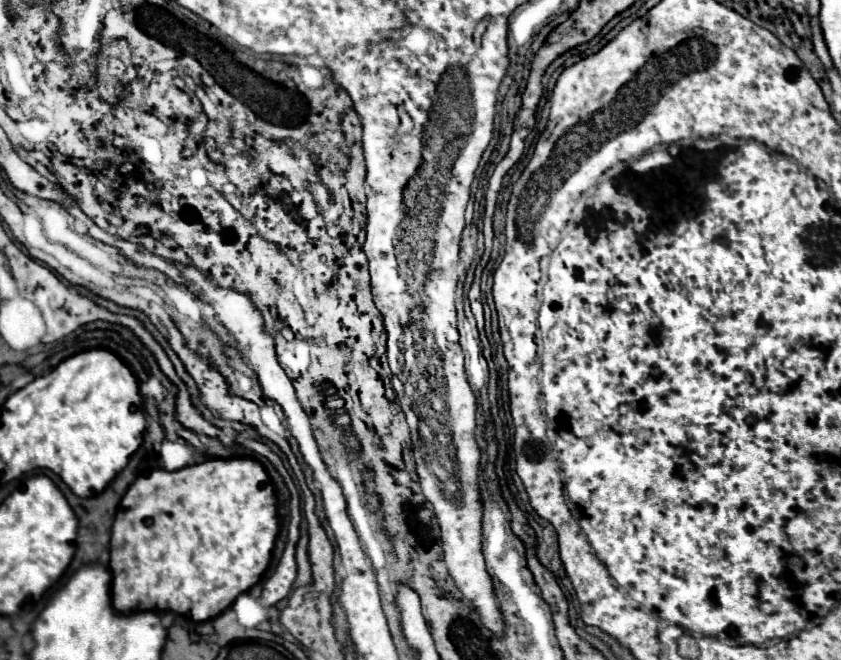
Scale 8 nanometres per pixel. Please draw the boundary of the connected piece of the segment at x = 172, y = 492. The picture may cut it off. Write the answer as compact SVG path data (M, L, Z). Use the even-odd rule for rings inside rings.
M208 458L206 462L200 464L192 464L192 466L184 466L180 470L168 472L168 470L152 470L144 476L140 476L130 490L126 492L126 496L120 502L114 526L112 526L112 540L110 540L110 570L112 570L112 598L114 598L114 608L118 612L134 612L134 610L158 610L158 612L178 612L178 614L188 614L192 620L196 622L206 622L216 618L218 614L222 614L226 608L230 608L234 604L234 600L250 590L260 576L264 574L268 562L270 562L270 552L274 548L274 540L276 534L280 530L278 526L278 516L276 516L276 494L274 494L274 484L266 472L266 468L254 460L254 458Z

